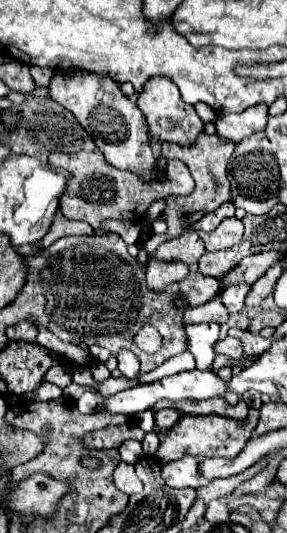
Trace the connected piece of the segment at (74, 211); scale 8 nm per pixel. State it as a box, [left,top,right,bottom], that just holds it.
[49,151,193,229]

